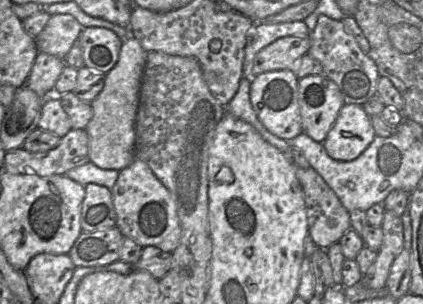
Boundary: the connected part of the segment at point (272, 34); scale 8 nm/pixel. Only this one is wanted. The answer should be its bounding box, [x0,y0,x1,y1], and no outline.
[243,21,310,78]

